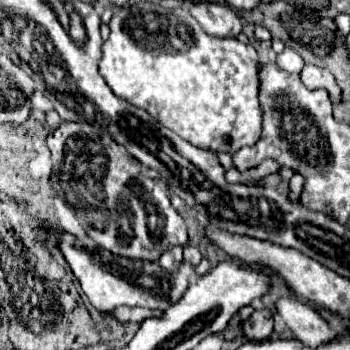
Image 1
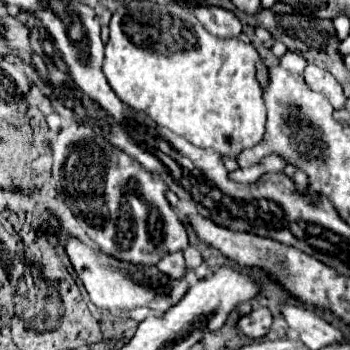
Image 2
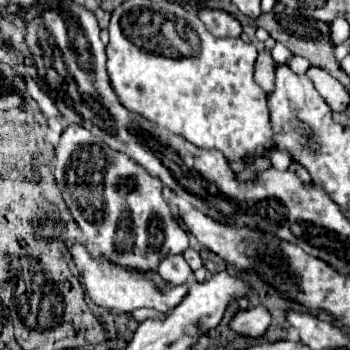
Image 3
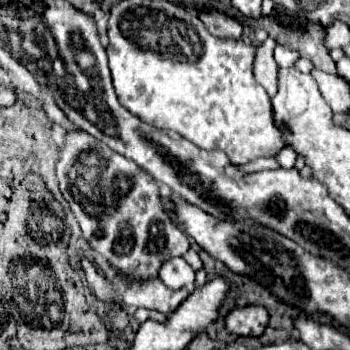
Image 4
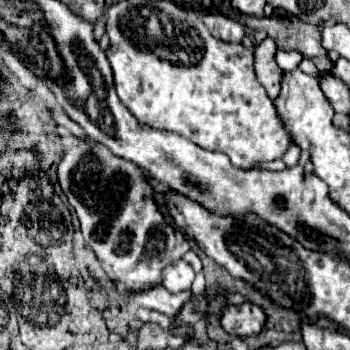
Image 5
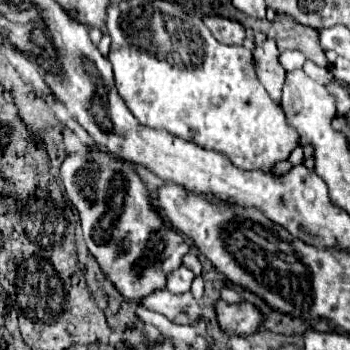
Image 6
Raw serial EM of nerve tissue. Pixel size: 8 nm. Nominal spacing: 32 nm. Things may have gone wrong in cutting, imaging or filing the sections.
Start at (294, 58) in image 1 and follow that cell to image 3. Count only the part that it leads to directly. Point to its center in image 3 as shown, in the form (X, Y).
(299, 65)

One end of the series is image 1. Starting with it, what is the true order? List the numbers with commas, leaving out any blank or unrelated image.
1, 2, 3, 4, 5, 6

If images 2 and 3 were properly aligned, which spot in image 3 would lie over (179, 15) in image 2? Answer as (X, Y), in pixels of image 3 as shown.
(179, 15)

